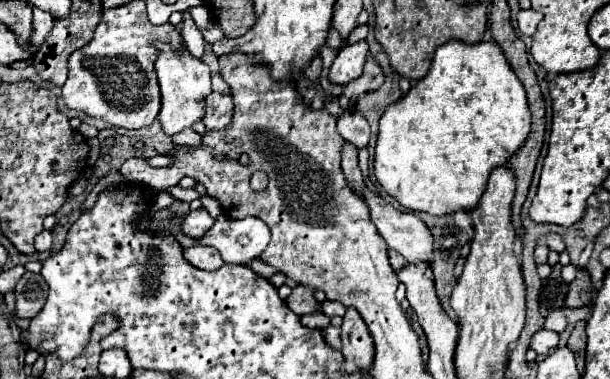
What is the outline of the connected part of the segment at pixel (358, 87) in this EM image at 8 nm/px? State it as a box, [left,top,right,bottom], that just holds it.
[339,60,385,110]

